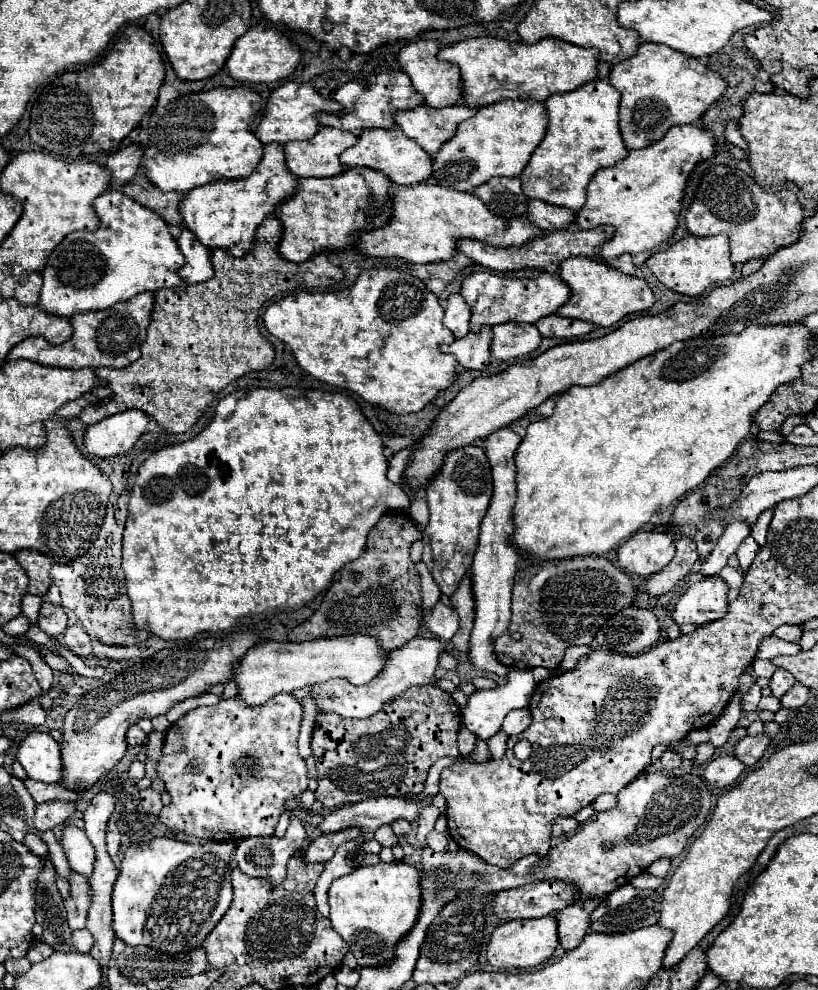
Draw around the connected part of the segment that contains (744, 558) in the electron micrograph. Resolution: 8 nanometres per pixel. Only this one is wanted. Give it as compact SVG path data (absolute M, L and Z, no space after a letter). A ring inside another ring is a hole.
M750 535L750 537L746 537L744 541L742 541L742 545L738 547L738 551L736 551L736 557L738 557L738 561L740 561L740 565L742 565L742 569L746 571L748 567L750 567L750 563L752 563L752 559L754 559L754 555L756 555L756 551L760 549L760 545L754 541L754 537Z

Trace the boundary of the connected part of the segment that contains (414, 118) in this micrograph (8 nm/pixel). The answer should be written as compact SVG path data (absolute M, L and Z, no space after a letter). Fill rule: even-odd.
M420 105L410 111L396 111L394 121L406 133L406 137L416 139L426 153L434 155L438 147L454 133L460 121L466 121L476 115L478 109L466 105L450 105L442 109L432 109Z

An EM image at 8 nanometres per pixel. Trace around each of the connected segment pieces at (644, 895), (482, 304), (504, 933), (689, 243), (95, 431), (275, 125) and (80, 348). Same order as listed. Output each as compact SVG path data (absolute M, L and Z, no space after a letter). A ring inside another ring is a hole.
M630 883L610 893L590 915L590 931L626 933L656 925L662 897L656 891L636 889Z
M472 273L462 281L460 295L466 299L472 311L470 331L478 333L482 325L498 325L508 321L518 323L536 323L538 319L552 315L560 305L564 305L570 297L568 285L552 273L540 273L538 277L502 277L494 273Z
M552 915L540 919L514 919L500 923L488 943L488 963L498 969L526 969L544 963L558 945L556 933L556 919Z
M686 235L680 241L676 241L674 245L670 245L668 249L654 253L646 261L646 265L658 277L660 283L664 283L668 289L688 295L688 297L698 297L708 287L728 281L734 275L734 265L730 261L730 247L728 247L726 235L714 235L714 237Z
M124 411L90 425L84 433L84 445L90 457L114 457L134 447L146 431L148 417L142 411Z
M288 81L284 85L280 85L278 89L274 89L264 105L264 117L260 121L260 125L254 129L254 135L260 139L262 145L268 143L286 143L286 141L300 141L306 137L314 137L314 133L318 131L318 121L316 121L316 113L326 111L326 113L336 113L342 107L338 103L334 103L332 99L320 97L312 85L308 83L294 83Z
M142 293L130 301L114 305L114 309L104 309L102 313L76 313L72 317L72 337L62 345L50 345L44 337L28 337L18 343L10 353L12 359L28 359L46 367L82 369L82 367L112 367L122 369L140 357L140 343L146 339L146 327L150 323L150 311L154 305L154 293Z

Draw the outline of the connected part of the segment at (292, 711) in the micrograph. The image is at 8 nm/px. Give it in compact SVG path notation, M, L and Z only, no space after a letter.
M290 693L274 695L268 703L260 705L260 707L246 707L238 697L232 697L232 699L220 701L218 705L212 705L212 707L196 707L196 709L188 711L182 719L178 719L176 723L172 723L172 727L168 729L168 733L164 737L164 753L162 753L160 761L158 761L158 777L164 781L164 787L170 793L172 803L160 811L160 821L168 829L172 829L176 833L184 833L184 835L198 837L198 839L240 841L240 839L246 839L246 837L270 837L274 833L274 827L278 823L278 817L282 815L282 811L286 807L286 801L292 799L292 797L298 797L308 787L306 763L300 757L298 747L296 747L298 733L300 733L300 721L302 721L302 705Z

